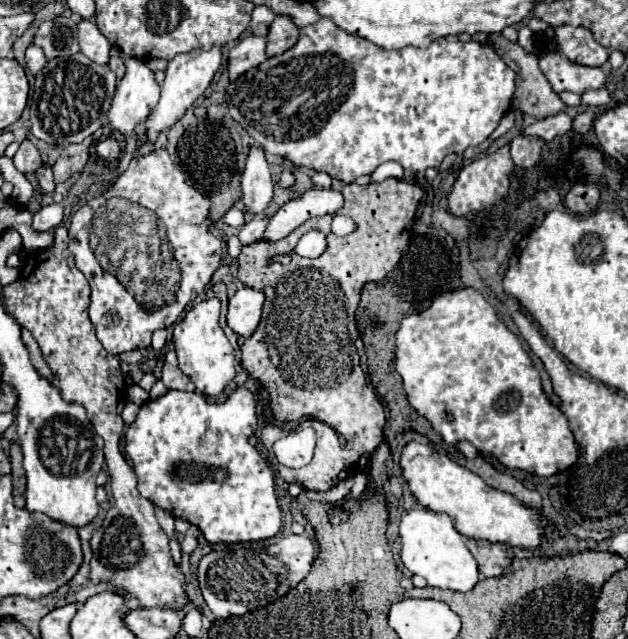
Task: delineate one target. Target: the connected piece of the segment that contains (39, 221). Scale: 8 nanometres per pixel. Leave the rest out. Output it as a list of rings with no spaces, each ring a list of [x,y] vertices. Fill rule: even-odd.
[[[49,204],[43,206],[35,216],[33,216],[33,228],[35,230],[51,230],[59,226],[63,220],[63,208],[61,204]]]

